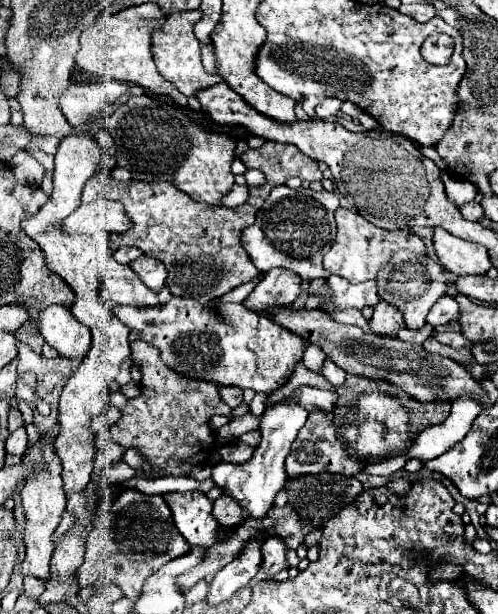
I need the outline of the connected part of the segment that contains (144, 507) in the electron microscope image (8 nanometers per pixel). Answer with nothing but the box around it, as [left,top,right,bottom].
[77,488,189,598]

